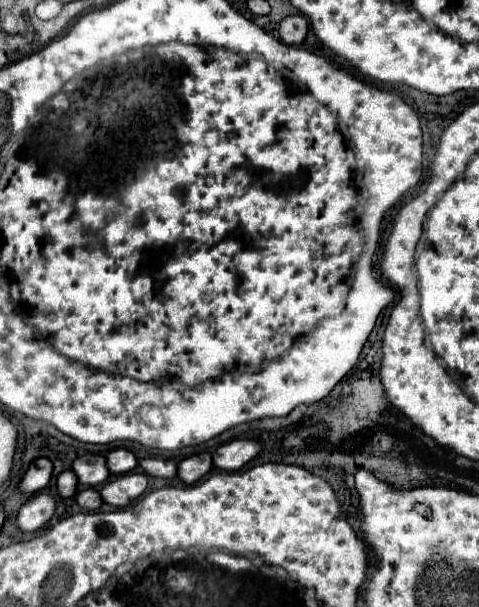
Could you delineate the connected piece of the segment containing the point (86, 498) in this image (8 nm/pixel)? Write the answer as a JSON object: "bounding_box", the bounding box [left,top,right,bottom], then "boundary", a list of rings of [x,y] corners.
{"bounding_box":[76,488,102,510],"boundary":[[[84,488],[76,494],[76,502],[80,508],[84,510],[98,510],[102,506],[102,498],[98,494],[98,490],[94,488]]]}

